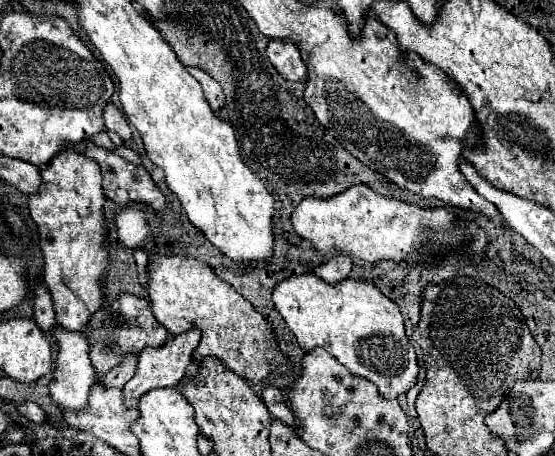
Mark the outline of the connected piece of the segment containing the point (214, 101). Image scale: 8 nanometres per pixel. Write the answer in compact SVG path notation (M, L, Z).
M188 68L188 72L200 82L202 92L204 92L210 108L212 108L214 112L218 112L218 108L224 104L224 94L222 94L220 84L214 82L214 80L212 80L204 70L200 70L200 68Z

